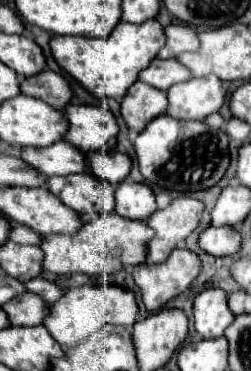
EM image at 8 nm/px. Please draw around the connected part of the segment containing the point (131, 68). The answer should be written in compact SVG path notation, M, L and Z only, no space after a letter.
M157 20L141 24L119 22L107 38L85 38L85 36L53 36L49 46L57 64L77 80L87 92L101 98L123 98L127 88L137 80L137 74L149 66L157 52L165 44L163 26Z

